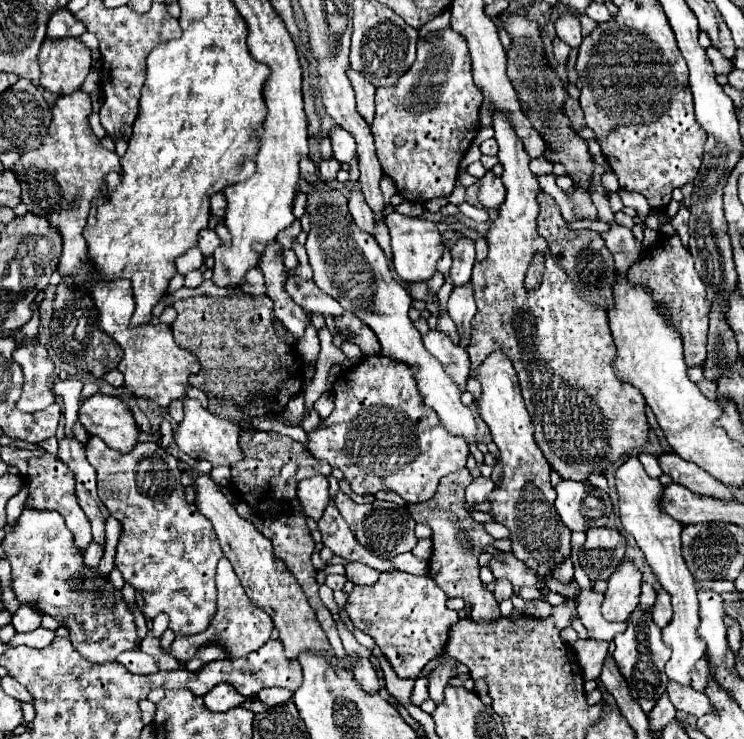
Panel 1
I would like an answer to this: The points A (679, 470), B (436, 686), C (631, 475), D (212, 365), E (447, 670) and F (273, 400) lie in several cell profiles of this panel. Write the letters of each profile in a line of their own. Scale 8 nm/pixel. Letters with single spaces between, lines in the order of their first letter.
A
B E
C
D F

